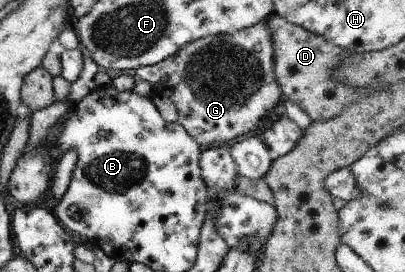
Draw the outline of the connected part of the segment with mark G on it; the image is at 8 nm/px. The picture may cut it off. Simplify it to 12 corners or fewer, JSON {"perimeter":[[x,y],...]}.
{"perimeter":[[265,20],[133,75],[198,147],[252,134],[282,99]]}

